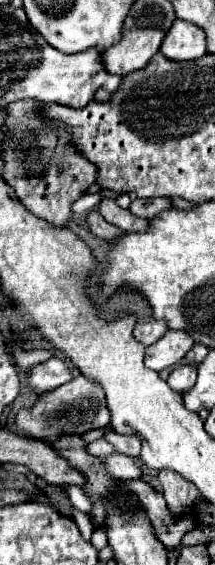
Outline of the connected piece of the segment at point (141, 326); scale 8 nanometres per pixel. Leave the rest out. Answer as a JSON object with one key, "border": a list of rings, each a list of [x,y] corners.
{"border":[[[144,316],[138,320],[136,324],[136,330],[134,330],[134,336],[136,340],[140,340],[144,346],[150,346],[154,344],[158,338],[162,338],[166,334],[166,322],[162,320],[154,320],[152,316]]]}

